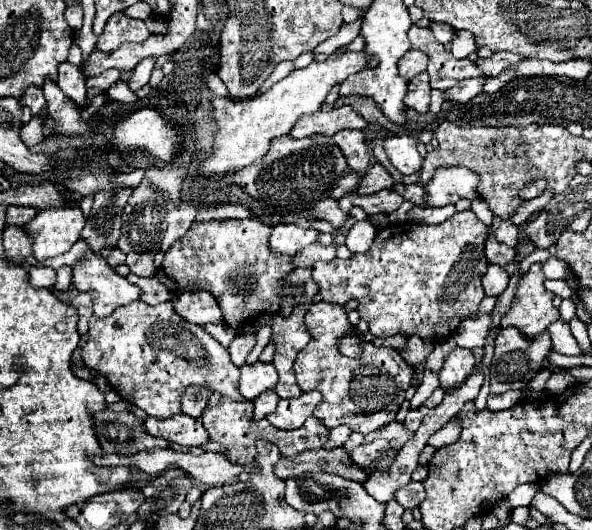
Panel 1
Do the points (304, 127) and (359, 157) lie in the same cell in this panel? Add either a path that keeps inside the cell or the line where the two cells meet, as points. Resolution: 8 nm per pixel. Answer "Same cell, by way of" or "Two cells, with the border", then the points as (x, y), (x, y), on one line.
Two cells, with the border (332, 137), (335, 133), (338, 133), (339, 131), (345, 129), (363, 130)

